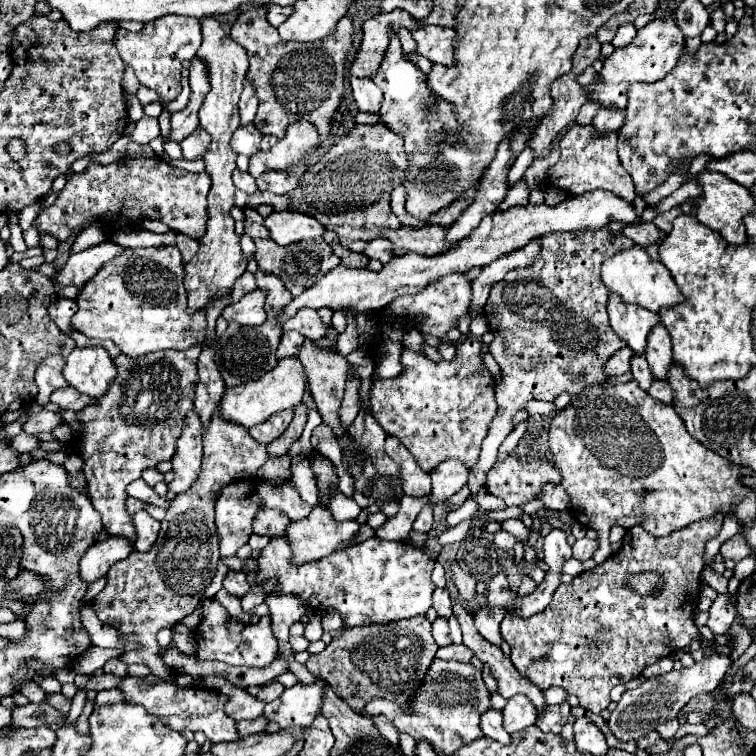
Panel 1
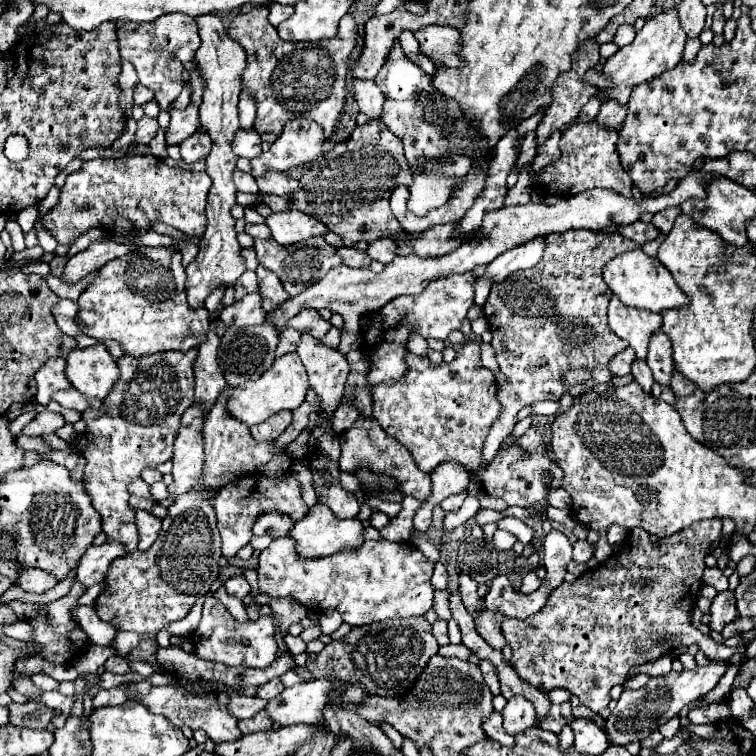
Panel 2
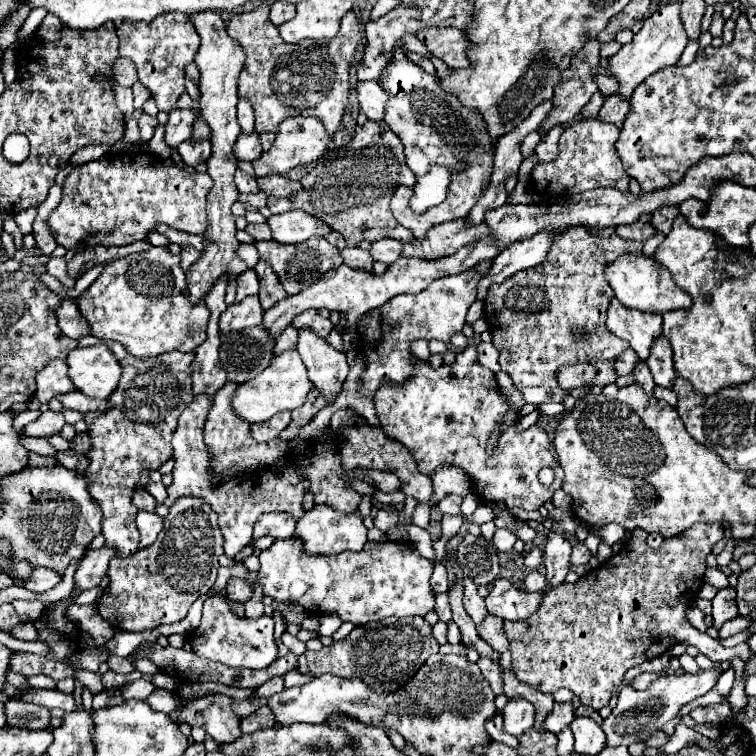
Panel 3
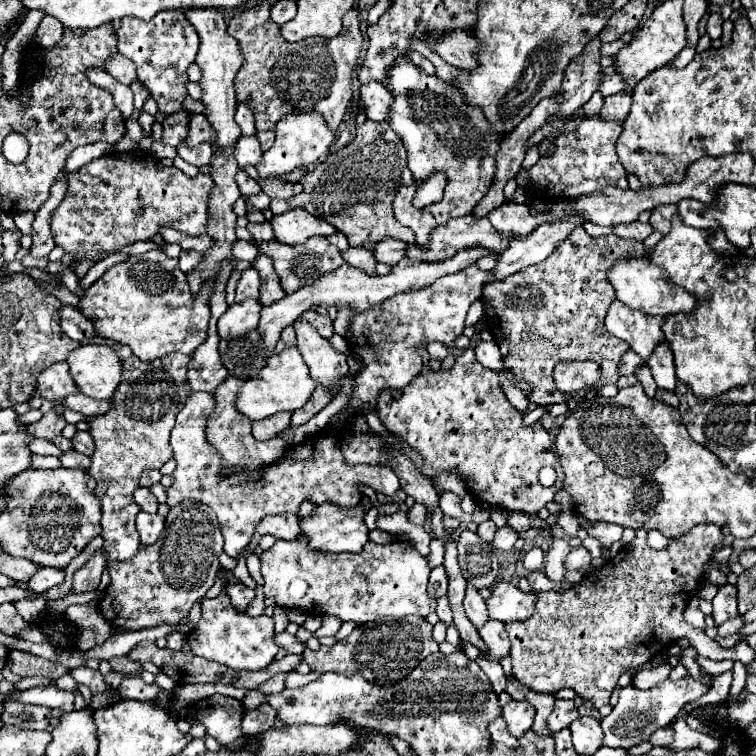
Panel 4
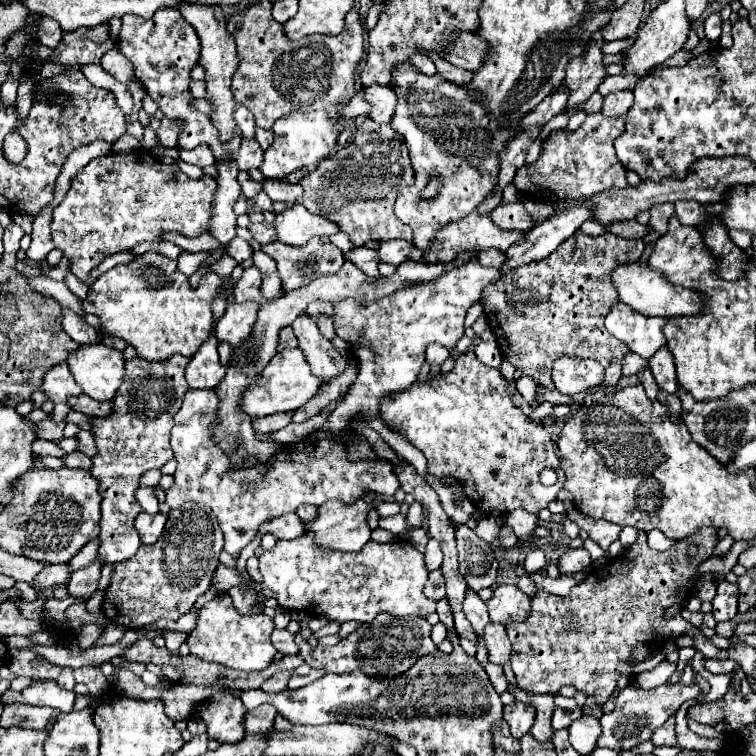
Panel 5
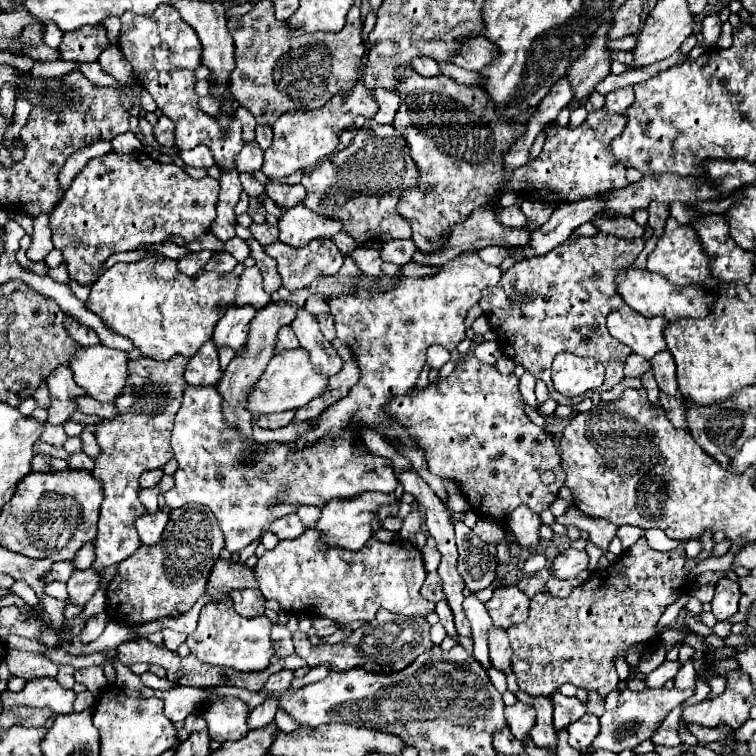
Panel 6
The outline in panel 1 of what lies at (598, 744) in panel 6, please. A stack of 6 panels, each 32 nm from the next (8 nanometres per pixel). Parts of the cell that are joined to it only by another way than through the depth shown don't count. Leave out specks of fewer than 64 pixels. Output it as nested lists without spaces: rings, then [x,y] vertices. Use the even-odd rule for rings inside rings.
[[[710,652],[704,656],[704,662],[696,662],[692,668],[682,668],[678,672],[672,670],[668,674],[654,676],[654,678],[648,678],[640,688],[626,690],[618,706],[610,714],[610,720],[608,720],[610,732],[614,734],[618,742],[644,738],[648,732],[656,730],[658,724],[664,724],[666,720],[676,718],[680,710],[690,702],[690,698],[716,690],[730,666],[732,666],[732,660],[728,656],[716,656],[716,652]]]

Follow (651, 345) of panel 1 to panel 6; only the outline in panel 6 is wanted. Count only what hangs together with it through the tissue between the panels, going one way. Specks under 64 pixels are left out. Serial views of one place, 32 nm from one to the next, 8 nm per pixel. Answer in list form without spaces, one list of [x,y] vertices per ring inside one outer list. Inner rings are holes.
[[[668,350],[660,352],[660,356],[654,356],[650,360],[652,364],[652,372],[654,378],[658,382],[660,392],[670,394],[670,396],[678,396],[678,384],[676,384],[676,366],[672,360],[672,354]]]

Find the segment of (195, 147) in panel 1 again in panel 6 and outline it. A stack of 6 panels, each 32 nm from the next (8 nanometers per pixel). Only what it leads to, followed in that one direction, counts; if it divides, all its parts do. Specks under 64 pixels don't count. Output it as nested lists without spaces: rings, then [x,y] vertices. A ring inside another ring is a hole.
[[[196,146],[192,150],[184,150],[180,152],[180,158],[194,168],[212,168],[214,160],[212,160],[212,152],[208,152],[208,148],[204,146]]]

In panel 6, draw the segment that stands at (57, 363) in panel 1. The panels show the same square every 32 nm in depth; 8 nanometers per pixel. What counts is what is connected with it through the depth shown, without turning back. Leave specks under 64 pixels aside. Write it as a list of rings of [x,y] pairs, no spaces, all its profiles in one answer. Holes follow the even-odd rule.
[[[68,366],[56,368],[56,372],[52,372],[52,376],[48,376],[46,384],[48,384],[50,396],[52,396],[52,402],[48,408],[48,422],[64,424],[78,410],[76,398],[80,394],[84,394],[84,388],[80,388],[74,382],[74,374]]]

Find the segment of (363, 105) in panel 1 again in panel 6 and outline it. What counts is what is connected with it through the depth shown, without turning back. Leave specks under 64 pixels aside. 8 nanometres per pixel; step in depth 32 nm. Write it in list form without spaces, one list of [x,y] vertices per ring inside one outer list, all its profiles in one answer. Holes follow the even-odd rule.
[[[376,90],[372,94],[376,96],[376,102],[378,102],[378,112],[374,118],[380,124],[392,124],[400,108],[400,96],[396,92],[384,92],[384,90]]]

